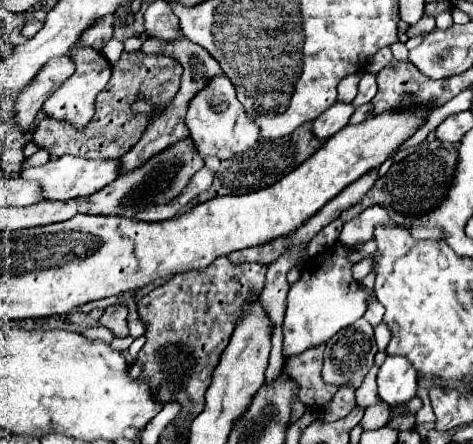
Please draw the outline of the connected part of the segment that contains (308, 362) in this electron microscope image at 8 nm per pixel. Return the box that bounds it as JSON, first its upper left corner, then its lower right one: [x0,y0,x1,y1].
[283,344,337,410]

